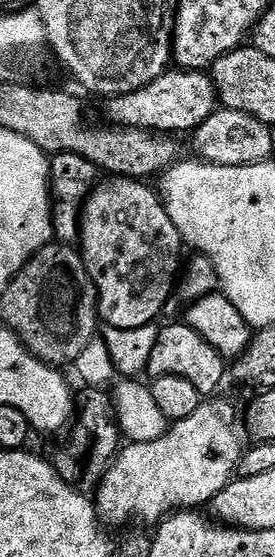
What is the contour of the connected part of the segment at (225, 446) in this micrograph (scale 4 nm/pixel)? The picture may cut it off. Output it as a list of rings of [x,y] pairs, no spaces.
[[[214,397],[203,401],[196,413],[192,413],[192,417],[177,420],[156,441],[127,442],[121,448],[120,454],[96,488],[96,510],[99,520],[107,528],[122,527],[126,522],[161,524],[163,519],[183,509],[205,508],[227,485],[234,482],[238,466],[242,464],[243,456],[248,450],[248,442],[246,443],[243,420],[234,419],[233,405],[222,398]]]

